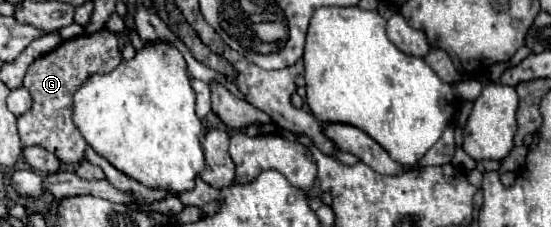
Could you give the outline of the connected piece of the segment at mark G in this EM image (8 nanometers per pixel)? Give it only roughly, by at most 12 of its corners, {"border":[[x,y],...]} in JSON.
{"border":[[116,34],[64,40],[26,76],[22,146],[84,160],[72,96],[122,62]]}

